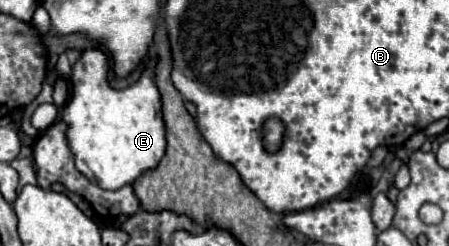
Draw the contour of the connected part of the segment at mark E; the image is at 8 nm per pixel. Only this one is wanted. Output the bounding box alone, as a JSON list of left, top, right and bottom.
[62,49,166,189]

